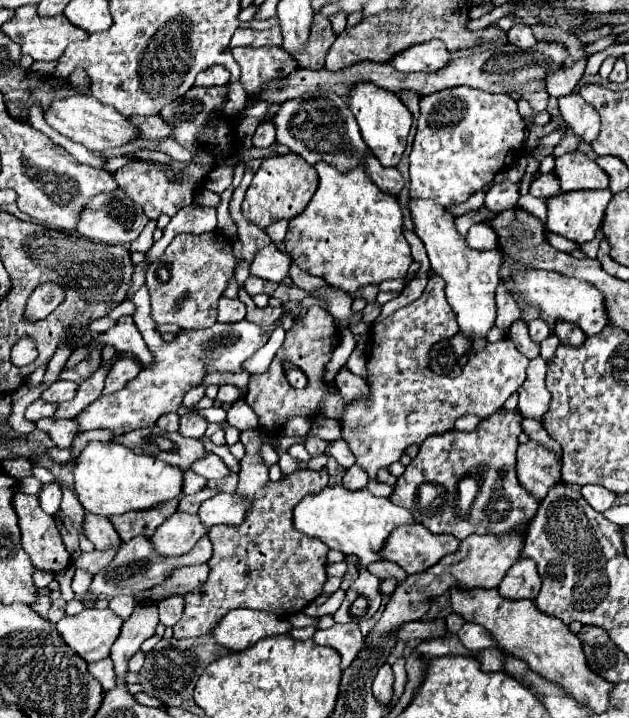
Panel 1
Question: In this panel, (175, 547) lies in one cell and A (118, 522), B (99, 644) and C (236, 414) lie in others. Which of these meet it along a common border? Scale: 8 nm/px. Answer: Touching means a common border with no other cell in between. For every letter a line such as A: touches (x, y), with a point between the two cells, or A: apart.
A: touches (162, 523)
B: apart
C: apart

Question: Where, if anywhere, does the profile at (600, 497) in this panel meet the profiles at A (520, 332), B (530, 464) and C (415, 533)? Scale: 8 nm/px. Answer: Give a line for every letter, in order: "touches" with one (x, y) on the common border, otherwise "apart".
A: apart
B: apart
C: apart

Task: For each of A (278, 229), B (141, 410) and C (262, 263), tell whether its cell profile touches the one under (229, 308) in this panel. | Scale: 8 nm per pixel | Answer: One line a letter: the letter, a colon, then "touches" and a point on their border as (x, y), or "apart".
A: apart
B: touches (230, 322)
C: apart

